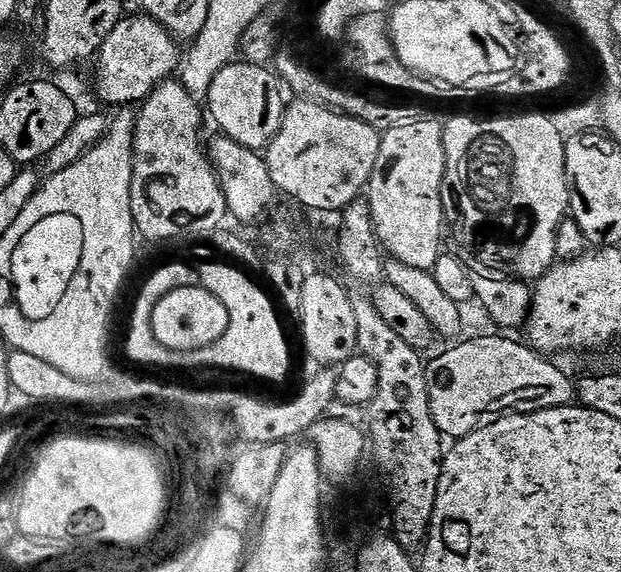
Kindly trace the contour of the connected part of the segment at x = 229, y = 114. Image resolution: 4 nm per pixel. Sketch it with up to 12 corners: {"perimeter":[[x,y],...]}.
{"perimeter":[[234,60],[206,108],[223,135],[260,152],[284,119],[281,81]]}

